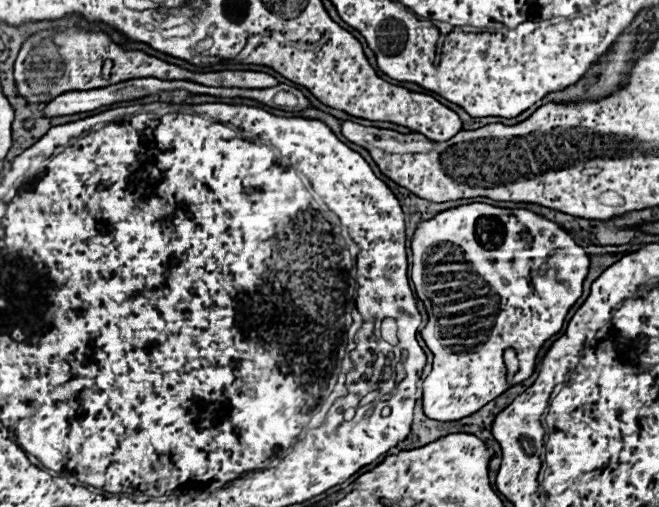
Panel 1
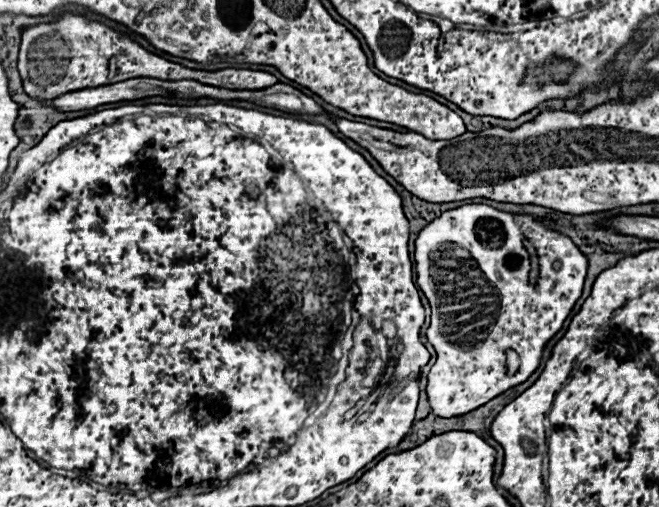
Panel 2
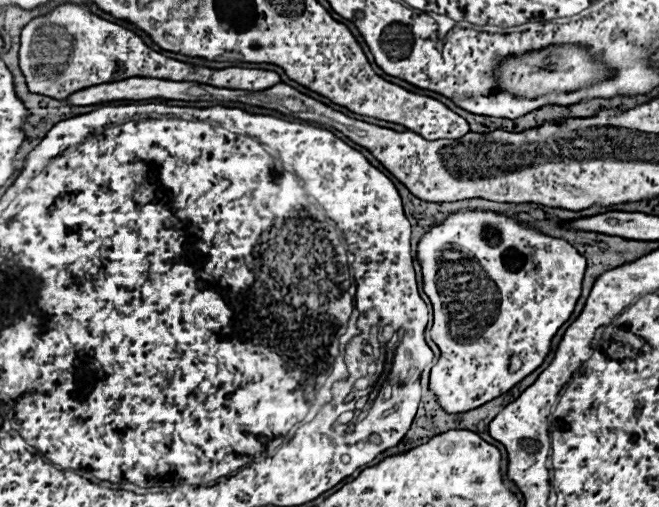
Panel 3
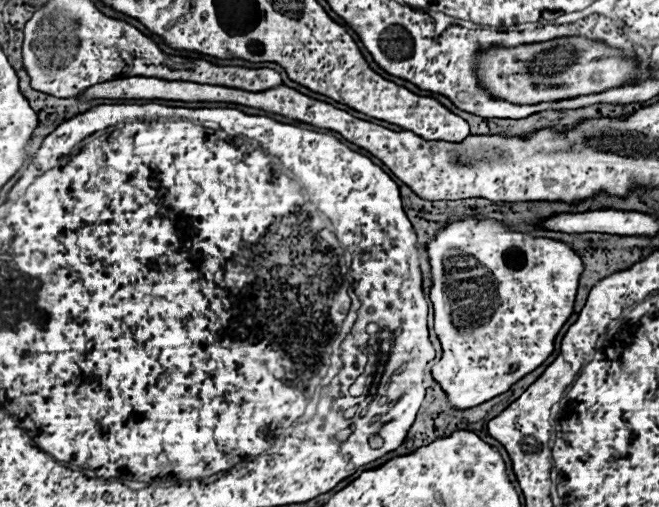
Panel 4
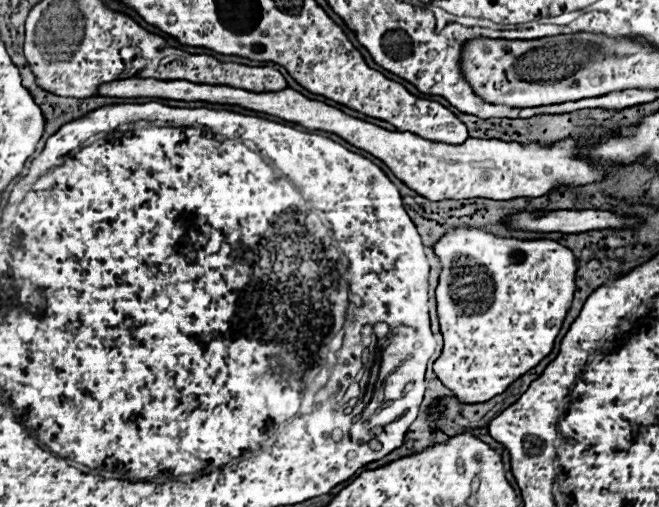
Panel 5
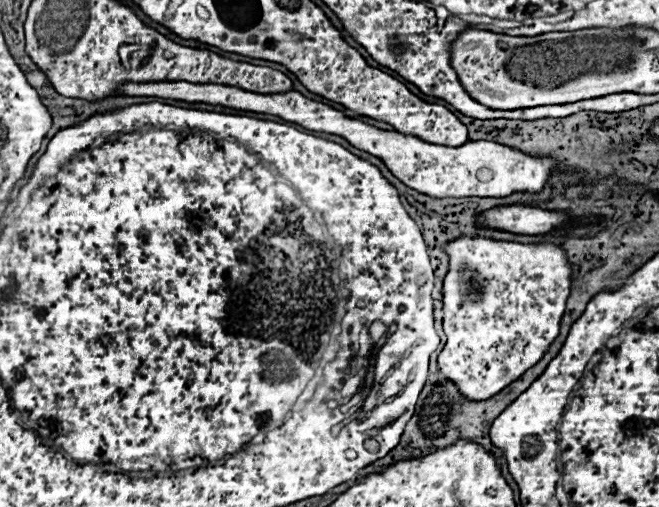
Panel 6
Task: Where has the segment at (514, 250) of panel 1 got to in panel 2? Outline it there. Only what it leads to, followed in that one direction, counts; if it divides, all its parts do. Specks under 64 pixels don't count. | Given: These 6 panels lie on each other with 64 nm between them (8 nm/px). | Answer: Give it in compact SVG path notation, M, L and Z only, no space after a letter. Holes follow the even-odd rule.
M468 204L448 210L442 218L430 222L415 241L418 260L416 284L431 308L430 328L426 338L436 348L436 364L428 374L428 400L434 414L458 416L490 402L498 394L522 384L538 366L548 340L562 328L576 300L582 296L582 284L588 268L586 256L566 238L548 230L532 216L506 214L492 206ZM440 250L444 260L442 294L436 294L436 284L430 269L430 254ZM458 292L458 296L454 296ZM470 292L468 310L478 310L478 326L464 324L452 340L442 332L439 312L442 304L454 304ZM450 296L448 300L438 300ZM506 350L520 354L520 370L514 378L506 374Z

